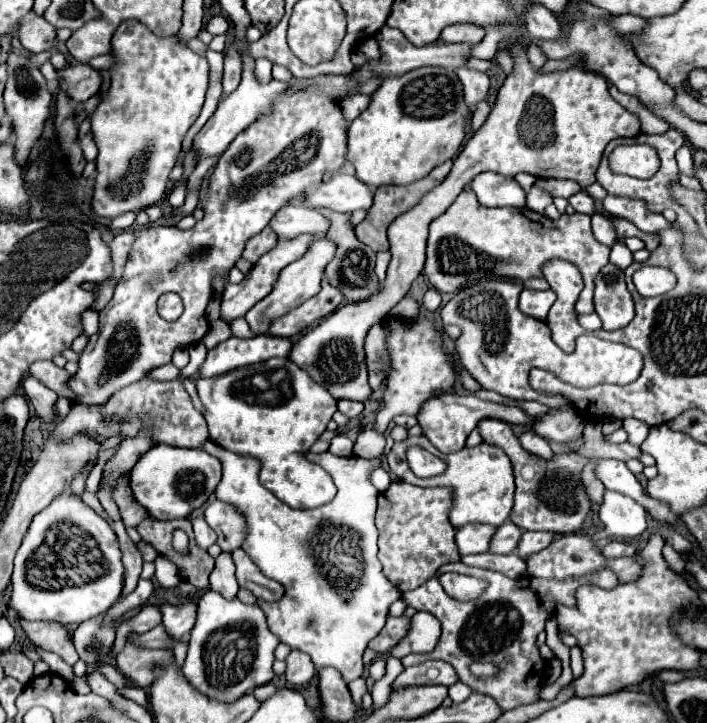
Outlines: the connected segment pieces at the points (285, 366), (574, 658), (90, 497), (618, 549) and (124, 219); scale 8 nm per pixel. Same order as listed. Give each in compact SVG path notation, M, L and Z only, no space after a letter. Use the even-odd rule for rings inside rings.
M270 358L268 362L236 368L220 376L198 376L196 390L202 406L206 408L204 418L208 422L210 440L234 454L256 458L260 462L260 484L266 486L276 498L280 498L290 508L304 510L328 504L336 496L336 486L326 470L306 460L310 446L320 438L332 414L338 410L336 400L320 384L312 382L310 376L294 362L288 358Z
M580 648L570 650L570 666L572 666L574 678L578 678L582 674L582 652L580 652Z
M86 489L84 490L84 493L82 494L83 501L88 504L93 510L95 510L96 513L98 513L102 518L104 518L108 523L112 523L112 520L108 518L106 512L102 508L99 500L97 499L96 495L93 493L90 493Z
M612 540L602 550L604 550L604 556L608 556L608 558L620 558L620 556L634 556L636 554L636 548L628 542L622 542L622 540Z
M128 212L128 214L122 214L122 216L114 218L110 222L110 228L112 230L126 230L126 228L130 228L134 224L134 220L136 220L136 214L134 212Z

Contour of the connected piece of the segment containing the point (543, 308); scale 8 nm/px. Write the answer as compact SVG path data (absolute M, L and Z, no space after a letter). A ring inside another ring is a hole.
M524 288L522 294L520 294L520 310L532 318L540 318L540 320L546 320L548 316L548 310L552 308L556 300L556 294L552 290L528 290Z

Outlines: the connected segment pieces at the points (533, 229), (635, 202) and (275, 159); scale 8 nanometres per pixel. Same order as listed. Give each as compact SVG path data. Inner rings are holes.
M464 188L454 204L430 224L424 274L438 292L456 294L480 280L514 280L522 284L530 278L542 278L542 266L560 258L580 270L584 290L576 302L576 312L590 314L594 312L594 278L608 264L608 254L610 248L594 240L588 214L562 214L558 220L550 220L528 208L486 208L470 188Z
M608 194L602 200L602 208L604 212L608 212L610 216L618 216L624 220L630 220L636 228L640 228L642 232L658 232L664 228L670 228L672 224L658 212L648 210L644 200L638 198L628 198L628 196L612 196Z
M296 92L292 96L284 96L272 104L272 112L258 116L254 124L242 130L228 150L220 156L214 172L210 176L210 188L206 198L206 214L192 230L178 230L172 226L148 226L134 234L134 244L128 254L128 262L120 280L116 282L116 290L108 308L100 312L98 340L96 334L90 336L80 360L78 372L70 376L68 388L74 394L74 404L100 406L114 392L126 388L128 384L140 382L154 368L164 366L172 360L172 352L178 346L188 346L204 338L208 332L206 306L212 300L214 278L228 278L230 268L242 258L244 244L248 238L256 236L268 226L268 220L294 198L302 196L312 184L320 184L324 176L338 172L346 164L348 154L348 126L350 120L344 118L340 104L324 94L314 92ZM176 292L184 302L184 314L176 322L166 322L156 314L156 302L160 294ZM128 306L134 306L142 314L128 314Z

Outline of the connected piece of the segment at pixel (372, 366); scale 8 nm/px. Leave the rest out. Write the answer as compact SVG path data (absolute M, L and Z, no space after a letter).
M382 324L372 326L366 336L366 364L372 390L378 390L384 384L384 376L388 372L388 352L384 352L384 336L386 330L382 328Z

